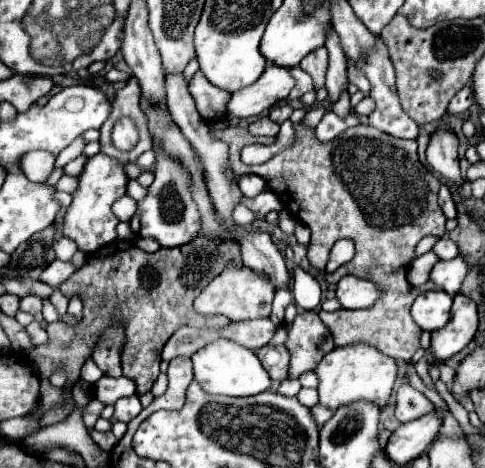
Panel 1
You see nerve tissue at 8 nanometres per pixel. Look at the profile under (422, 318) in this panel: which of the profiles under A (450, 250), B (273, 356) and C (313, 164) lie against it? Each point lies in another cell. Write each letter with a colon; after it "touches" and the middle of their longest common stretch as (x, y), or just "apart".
A: apart
B: apart
C: touches (411, 314)

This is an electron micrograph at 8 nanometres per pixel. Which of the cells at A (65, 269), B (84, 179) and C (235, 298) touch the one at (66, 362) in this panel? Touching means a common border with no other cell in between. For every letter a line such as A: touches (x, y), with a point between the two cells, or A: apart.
A: touches (74, 271)
B: touches (102, 246)
C: touches (206, 285)

